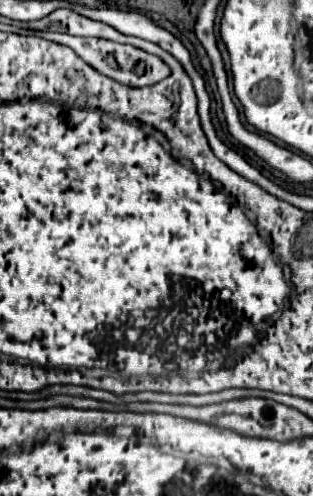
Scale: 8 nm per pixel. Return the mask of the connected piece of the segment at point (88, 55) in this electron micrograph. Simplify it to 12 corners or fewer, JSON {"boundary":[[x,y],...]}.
{"boundary":[[61,32],[37,36],[69,46],[127,86],[151,86],[169,66],[145,50]]}

